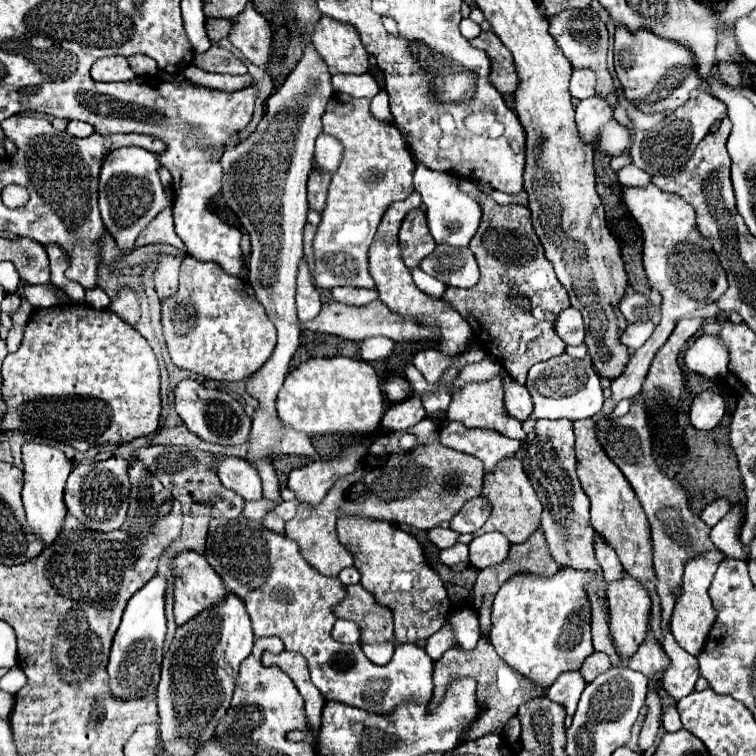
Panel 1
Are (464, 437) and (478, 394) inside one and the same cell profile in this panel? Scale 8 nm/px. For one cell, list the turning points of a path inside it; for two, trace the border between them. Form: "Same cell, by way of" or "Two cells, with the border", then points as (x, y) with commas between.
Two cells, with the border (447, 419), (463, 422), (471, 429), (493, 430), (508, 438), (522, 440)

